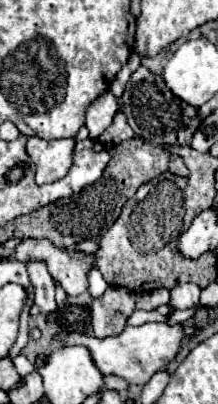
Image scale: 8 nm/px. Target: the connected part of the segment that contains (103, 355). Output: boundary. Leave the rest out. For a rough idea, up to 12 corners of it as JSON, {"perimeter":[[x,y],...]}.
{"perimeter":[[146,323],[98,337],[60,329],[84,345],[102,375],[146,385],[174,361],[182,325]]}

